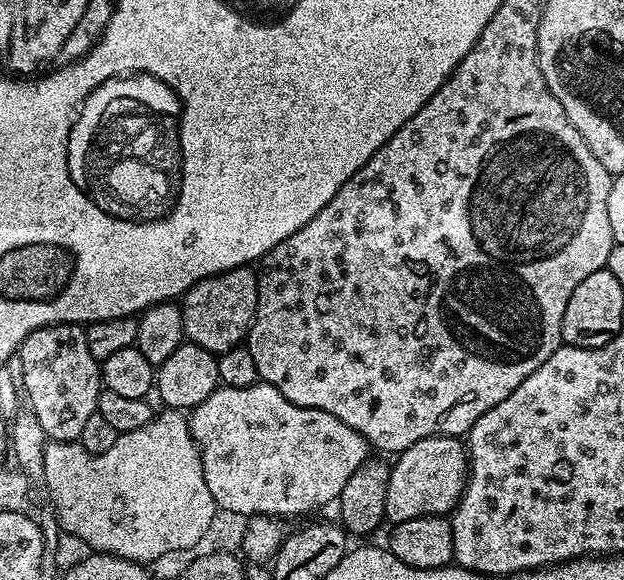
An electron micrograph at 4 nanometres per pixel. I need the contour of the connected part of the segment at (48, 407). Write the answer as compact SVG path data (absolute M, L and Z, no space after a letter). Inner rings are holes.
M58 322L56 326L44 326L31 331L23 340L19 351L19 382L23 387L24 397L29 397L28 409L33 412L39 426L43 428L46 439L51 442L77 442L87 420L91 420L91 416L97 413L97 401L103 389L101 362L91 356L85 331L84 325L75 322Z

